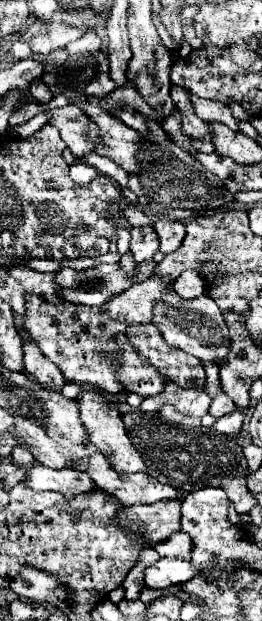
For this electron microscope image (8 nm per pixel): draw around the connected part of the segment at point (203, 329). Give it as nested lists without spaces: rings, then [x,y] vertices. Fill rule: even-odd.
[[[172,289],[164,291],[160,301],[156,301],[156,311],[152,313],[152,325],[162,333],[164,341],[170,347],[182,349],[200,359],[218,361],[218,359],[226,357],[226,353],[228,353],[230,337],[228,337],[228,327],[226,327],[224,315],[222,315],[220,307],[214,303],[214,299],[210,299],[208,295],[200,295],[198,299],[186,301],[186,299],[178,297]]]

